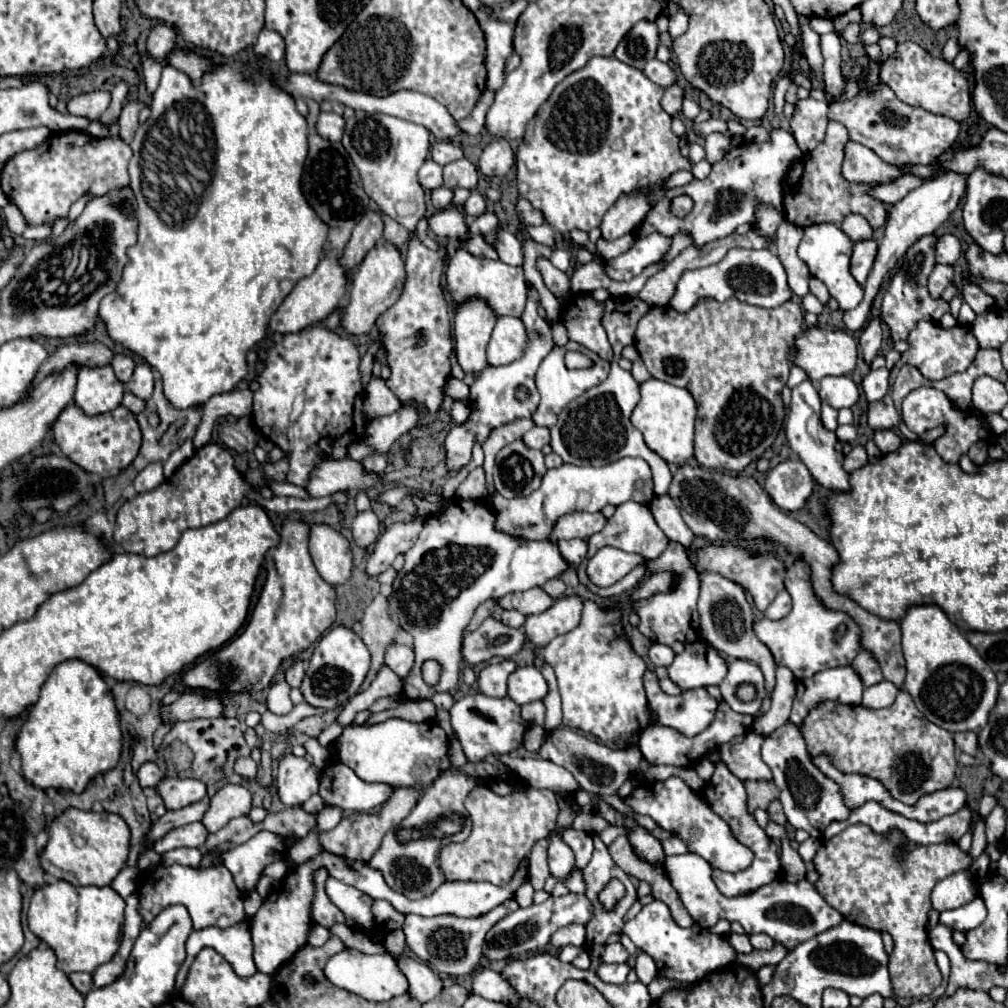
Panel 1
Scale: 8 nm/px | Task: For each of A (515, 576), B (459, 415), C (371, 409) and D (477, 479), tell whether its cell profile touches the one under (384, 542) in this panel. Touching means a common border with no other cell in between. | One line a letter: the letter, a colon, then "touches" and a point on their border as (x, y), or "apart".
A: touches (417, 536)
B: apart
C: apart
D: apart

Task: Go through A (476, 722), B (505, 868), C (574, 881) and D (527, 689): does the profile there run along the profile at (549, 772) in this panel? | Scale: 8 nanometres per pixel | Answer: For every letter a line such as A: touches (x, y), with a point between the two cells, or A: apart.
A: touches (505, 753)
B: touches (540, 788)
C: apart
D: apart

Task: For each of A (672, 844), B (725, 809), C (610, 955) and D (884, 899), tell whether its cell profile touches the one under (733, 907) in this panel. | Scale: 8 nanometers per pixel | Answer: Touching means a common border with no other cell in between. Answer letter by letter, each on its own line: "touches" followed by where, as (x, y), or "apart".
A: touches (677, 854)
B: touches (743, 893)
C: apart
D: touches (828, 902)

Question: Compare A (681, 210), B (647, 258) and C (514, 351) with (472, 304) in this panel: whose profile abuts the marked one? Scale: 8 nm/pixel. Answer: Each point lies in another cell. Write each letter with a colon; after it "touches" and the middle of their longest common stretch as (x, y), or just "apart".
A: apart
B: apart
C: touches (488, 341)

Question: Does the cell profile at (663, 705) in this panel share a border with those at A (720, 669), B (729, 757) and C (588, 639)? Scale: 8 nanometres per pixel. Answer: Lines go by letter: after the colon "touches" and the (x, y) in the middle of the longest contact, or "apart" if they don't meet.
A: touches (700, 686)
B: apart
C: touches (645, 696)

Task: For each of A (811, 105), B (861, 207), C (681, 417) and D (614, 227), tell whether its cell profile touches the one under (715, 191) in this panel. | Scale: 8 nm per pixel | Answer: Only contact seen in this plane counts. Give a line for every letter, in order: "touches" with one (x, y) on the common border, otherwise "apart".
A: touches (796, 142)
B: touches (788, 170)
C: apart
D: touches (642, 220)

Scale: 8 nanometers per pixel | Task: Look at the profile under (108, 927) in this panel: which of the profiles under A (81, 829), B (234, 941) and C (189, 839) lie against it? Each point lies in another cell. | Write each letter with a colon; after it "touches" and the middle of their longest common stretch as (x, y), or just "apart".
A: touches (80, 885)
B: apart
C: apart

